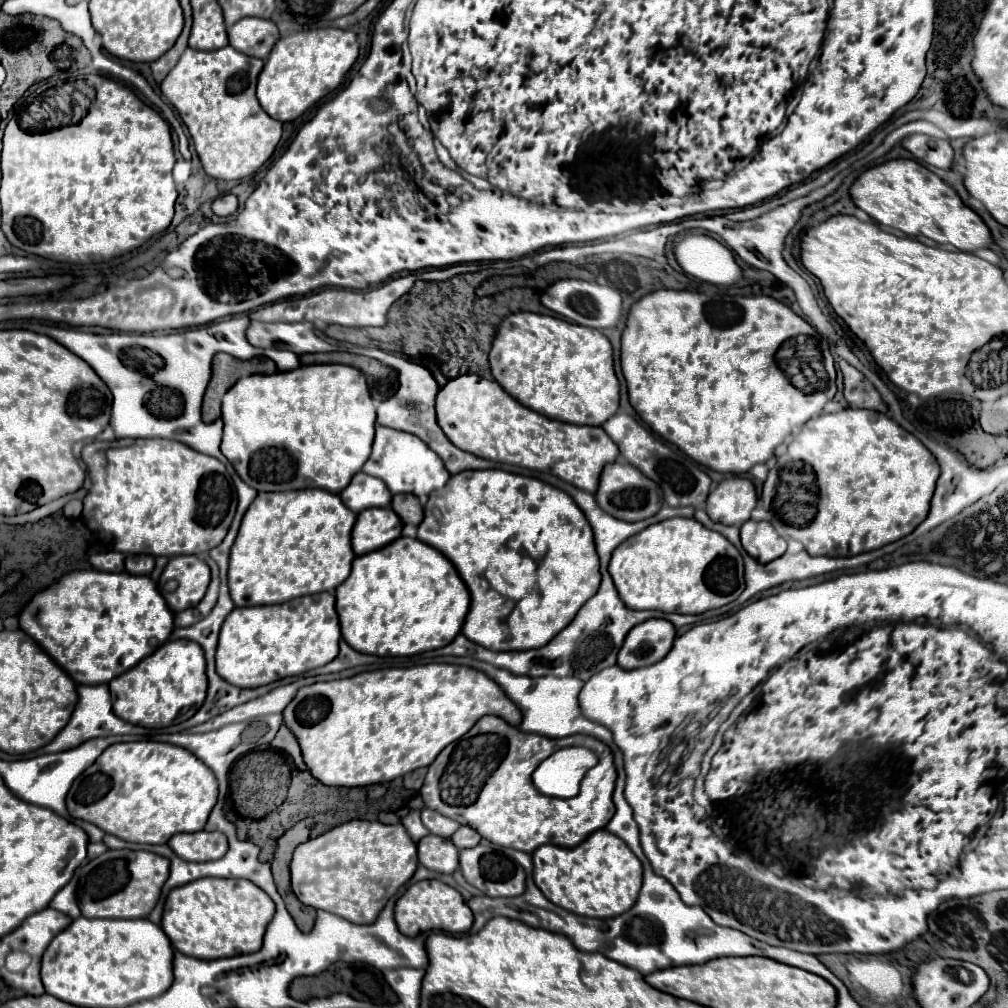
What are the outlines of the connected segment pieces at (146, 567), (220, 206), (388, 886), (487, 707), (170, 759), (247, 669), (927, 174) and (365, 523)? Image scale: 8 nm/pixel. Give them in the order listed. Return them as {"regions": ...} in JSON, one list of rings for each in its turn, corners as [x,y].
{"regions":[[[[140,554],[140,556],[126,556],[124,560],[126,572],[130,574],[150,574],[154,570],[154,558]]],[[[224,194],[224,196],[214,200],[212,210],[218,216],[230,216],[230,214],[234,214],[238,210],[238,198],[234,194]]],[[[350,820],[342,826],[336,826],[320,834],[318,838],[312,838],[296,846],[290,862],[290,878],[292,878],[292,892],[302,904],[338,914],[340,918],[354,924],[372,924],[378,912],[396,894],[396,890],[412,878],[416,868],[418,868],[416,844],[410,840],[402,824],[388,826],[380,822]]],[[[454,664],[414,665],[412,668],[382,668],[360,672],[350,678],[316,682],[302,686],[292,702],[284,708],[284,724],[298,740],[306,768],[318,782],[326,786],[370,786],[390,782],[412,772],[440,754],[442,748],[464,736],[478,718],[494,714],[510,726],[520,724],[520,710],[504,698],[504,692],[482,672]]],[[[122,742],[108,746],[98,760],[88,766],[72,784],[66,808],[72,818],[96,824],[106,834],[126,842],[166,844],[178,832],[198,832],[204,828],[218,798],[216,776],[188,750],[164,742]]],[[[330,592],[294,598],[284,604],[234,608],[218,634],[216,672],[228,684],[256,688],[332,662],[338,654],[338,642],[340,624]]],[[[888,160],[862,172],[852,184],[850,196],[854,204],[864,210],[874,222],[902,230],[906,236],[926,236],[938,244],[950,244],[962,252],[988,248],[994,240],[984,220],[970,210],[958,192],[938,178],[934,172],[916,160]]],[[[368,508],[358,514],[352,530],[352,550],[356,556],[384,548],[402,536],[402,522],[392,508]]]]}

